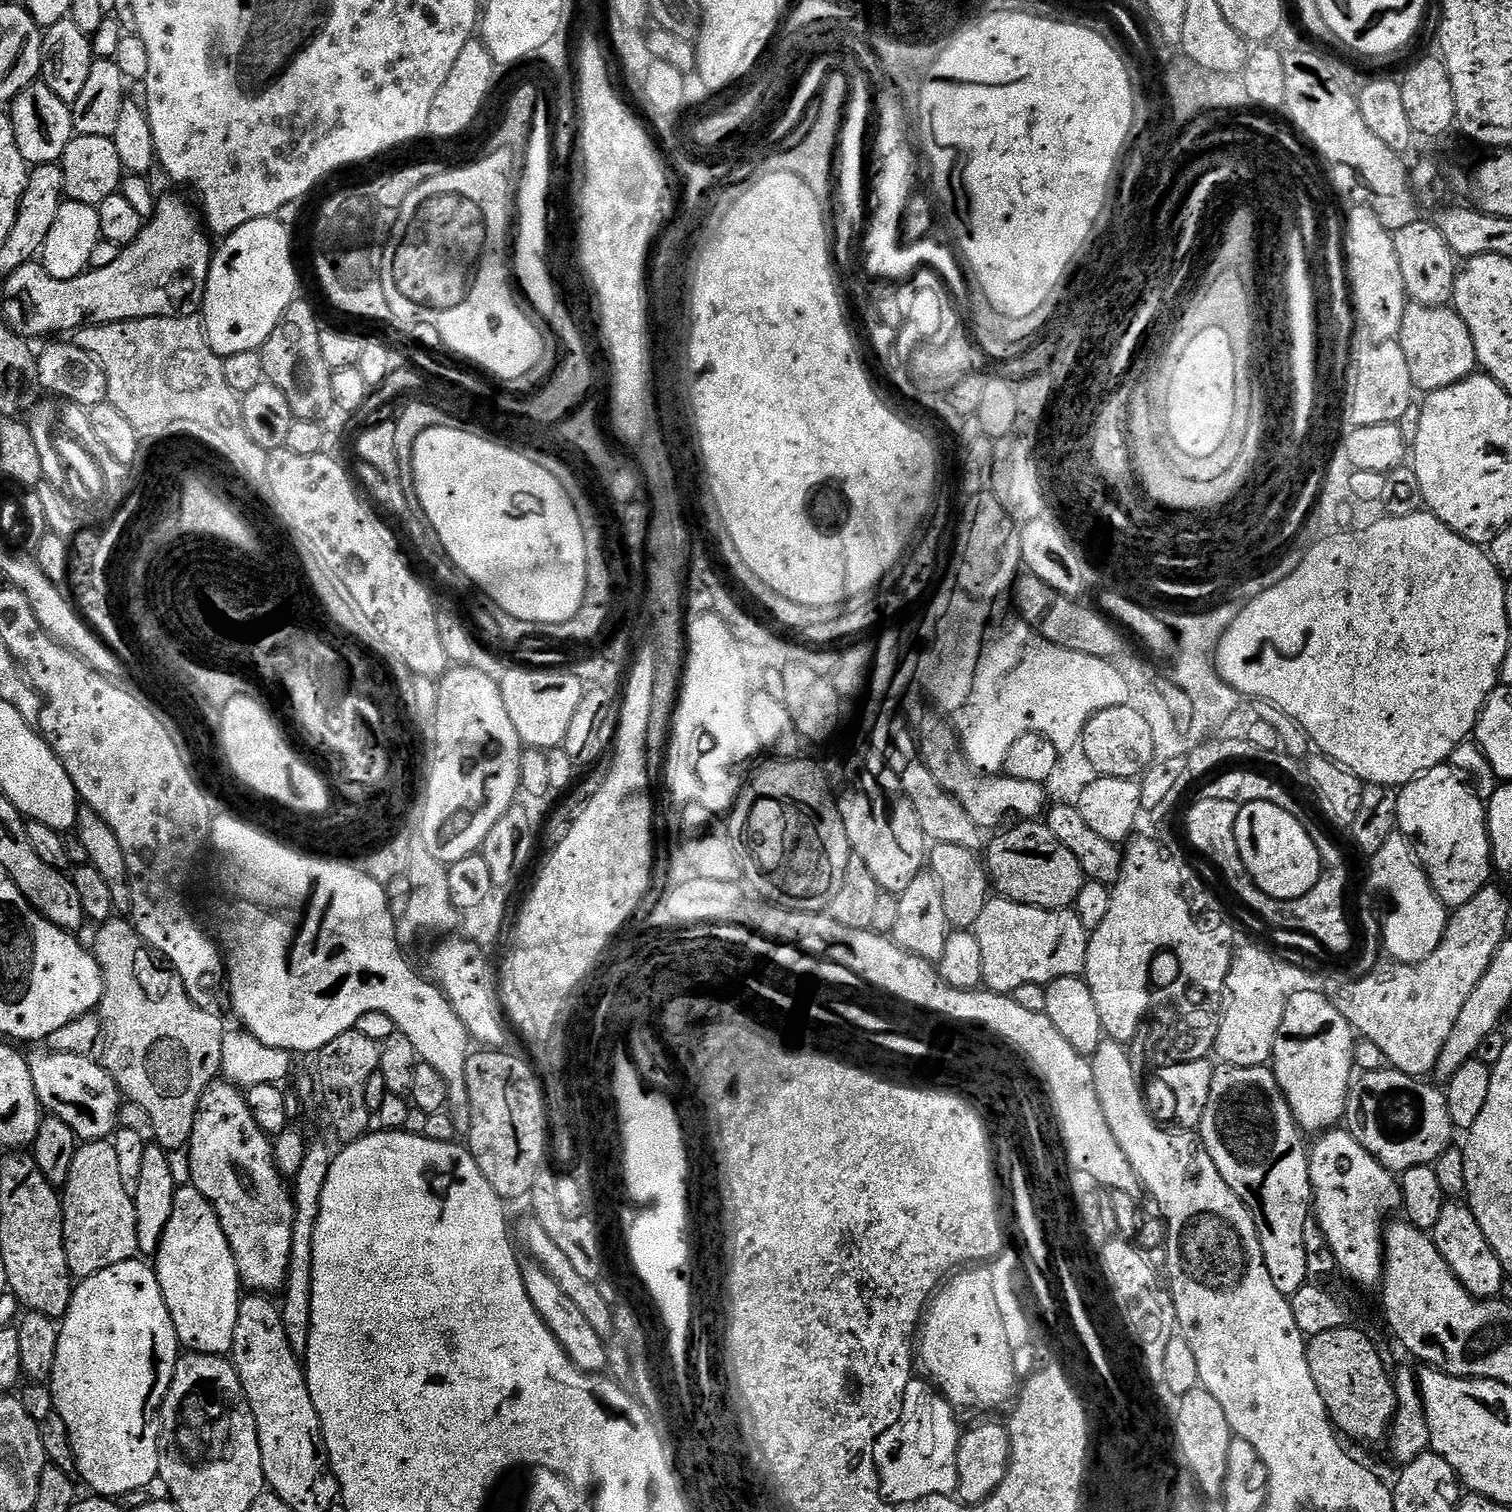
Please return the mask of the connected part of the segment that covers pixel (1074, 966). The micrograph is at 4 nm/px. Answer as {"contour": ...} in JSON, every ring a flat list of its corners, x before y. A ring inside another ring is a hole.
{"contour":[[1003,898,989,899,988,905,978,914,974,929,978,946,982,949,983,987,989,992,1011,994,1018,986,1043,984,1047,986,1063,976,1084,976,1084,967,1088,957,1090,934,1078,922,1075,911,1059,908,1035,908]]}

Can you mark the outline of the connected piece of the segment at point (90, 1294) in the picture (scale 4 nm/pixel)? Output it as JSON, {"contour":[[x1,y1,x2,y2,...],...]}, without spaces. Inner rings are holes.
{"contour":[[143,1259,118,1262,118,1266,110,1266,90,1278,79,1281,72,1289,72,1301,68,1313,59,1321,57,1338,57,1356,50,1377,50,1389,53,1396,55,1412,66,1422,66,1430,70,1430,70,1446,74,1446,76,1472,92,1487,91,1491,105,1498,122,1498,139,1488,148,1488,157,1483,160,1474,160,1430,162,1427,162,1409,168,1397,168,1388,174,1378,176,1362,182,1355,180,1339,176,1336,176,1327,166,1310,166,1302,162,1298,162,1286,158,1286,156,1269]]}

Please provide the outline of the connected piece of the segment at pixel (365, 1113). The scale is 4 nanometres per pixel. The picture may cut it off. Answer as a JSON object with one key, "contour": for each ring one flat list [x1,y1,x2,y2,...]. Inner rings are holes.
{"contour":[[355,1030,343,1032,342,1034,338,1034,338,1038,334,1038,334,1042,330,1042,326,1047,320,1049,318,1059,320,1059,320,1080,318,1076,318,1084,319,1087,320,1084,324,1087,324,1104,328,1107,328,1120,332,1123,332,1128,336,1131,337,1138,344,1140,340,1142,351,1142,353,1140,360,1140,364,1136,369,1135,370,1129,373,1127,371,1124,374,1124,374,1113,366,1106,366,1084,370,1080,372,1074,380,1071,380,1041,374,1038,366,1038,366,1034,362,1034]]}

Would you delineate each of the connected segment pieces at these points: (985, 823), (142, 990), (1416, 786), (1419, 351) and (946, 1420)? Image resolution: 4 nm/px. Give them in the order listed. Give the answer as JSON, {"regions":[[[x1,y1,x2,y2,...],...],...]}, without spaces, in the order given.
{"regions":[[[906,697,904,708,912,719,911,727,918,737,918,752,921,757,924,755,924,764,932,775,931,783,937,784,943,792,950,793,964,807,964,812,974,818,980,829,999,829,1007,816,1016,816,1012,818,1020,822,1032,822,1039,817,1036,815,1040,811,1041,815,1049,807,1050,799,1048,800,1047,794,1044,793,1046,788,1043,784,1012,781,1009,776,1003,774,981,774,975,771,963,751,958,750,958,737,950,727,949,721,931,707,928,709,918,697]],[[113,918,99,925,94,955,104,975,104,997,100,1000,100,1043,98,1059,120,1087,125,1101,142,1106,154,1122,155,1143,165,1152,187,1149,194,1130,194,1118,202,1102,202,1094,217,1083,221,1075,222,1040,226,1031,212,1008,198,1006,186,994,186,986,175,968,169,966,124,918]],[[1447,763,1426,770,1421,776,1416,776,1399,789,1396,827,1404,835,1404,839,1411,843,1417,860,1432,883,1432,889,1438,894,1445,908,1455,910,1466,906,1466,902,1474,899,1489,883,1488,875,1493,875,1494,865,1488,838,1488,813,1485,801,1465,783,1460,773]],[[1409,303,1398,339,1417,393,1427,394,1454,386,1477,371,1474,338,1470,338,1470,330,1466,330,1466,322,1462,322,1455,307,1431,308]],[[913,1378,908,1383,898,1422,882,1433,874,1446,880,1492,889,1504,913,1504,931,1496,955,1497,960,1486,958,1446,962,1428,956,1425,957,1413,953,1405,924,1380]]]}

